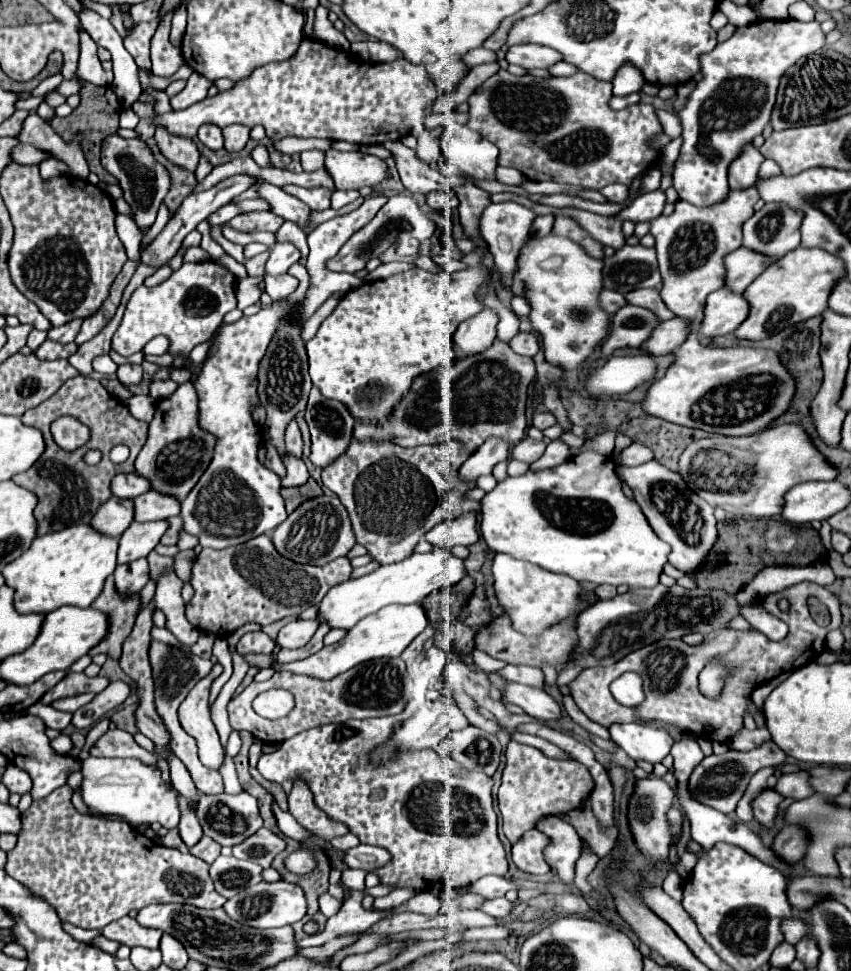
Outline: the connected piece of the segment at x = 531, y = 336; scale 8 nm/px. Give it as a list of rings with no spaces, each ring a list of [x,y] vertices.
[[[519,331],[511,341],[509,341],[511,349],[519,355],[527,355],[527,357],[535,357],[539,353],[539,341],[537,335],[533,331]]]

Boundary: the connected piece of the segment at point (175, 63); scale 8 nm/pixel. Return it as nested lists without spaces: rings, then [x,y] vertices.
[[[171,15],[163,19],[159,29],[155,31],[151,39],[151,63],[153,63],[153,75],[157,77],[171,77],[185,61],[177,47],[169,43],[169,21]]]

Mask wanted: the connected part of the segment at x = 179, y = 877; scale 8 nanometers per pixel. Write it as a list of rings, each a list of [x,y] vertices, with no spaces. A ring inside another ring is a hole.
[[[63,785],[51,795],[33,801],[33,805],[21,813],[21,835],[13,851],[7,853],[5,863],[5,871],[27,885],[35,895],[49,901],[61,921],[83,929],[101,929],[107,923],[129,915],[133,909],[139,911],[151,903],[187,903],[203,909],[217,909],[225,903],[225,897],[213,889],[209,865],[203,859],[197,859],[191,853],[163,847],[145,837],[135,827],[127,827],[123,821],[89,819],[89,815],[75,811],[71,805],[71,793],[73,789]]]

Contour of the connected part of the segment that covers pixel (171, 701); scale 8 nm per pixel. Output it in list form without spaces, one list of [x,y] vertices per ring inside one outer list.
[[[155,639],[151,641],[151,647],[149,647],[149,663],[151,663],[151,671],[153,671],[153,681],[155,681],[155,707],[157,707],[157,713],[161,715],[161,721],[165,723],[165,729],[171,735],[171,743],[173,743],[171,751],[189,769],[191,779],[201,793],[221,793],[223,791],[223,779],[221,779],[219,771],[209,771],[209,767],[205,767],[197,759],[197,741],[191,735],[187,735],[187,731],[181,727],[181,723],[177,719],[177,707],[187,697],[187,693],[193,689],[197,679],[205,677],[211,671],[213,663],[209,659],[201,659],[201,657],[193,655],[189,649],[171,647],[171,645],[155,641]]]

